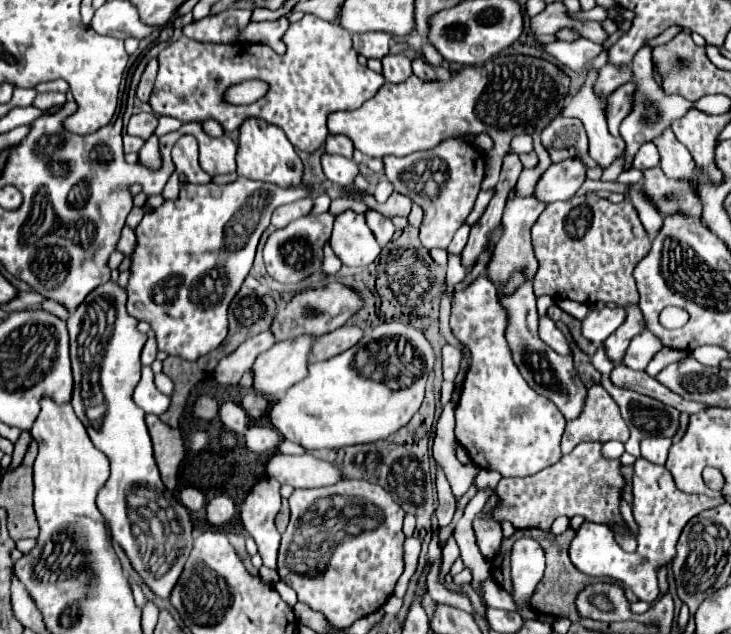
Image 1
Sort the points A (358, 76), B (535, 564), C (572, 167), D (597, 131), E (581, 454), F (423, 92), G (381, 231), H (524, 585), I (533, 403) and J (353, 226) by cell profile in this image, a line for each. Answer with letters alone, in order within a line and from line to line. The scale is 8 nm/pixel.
A
B H
C
D
E
F
G
I
J

